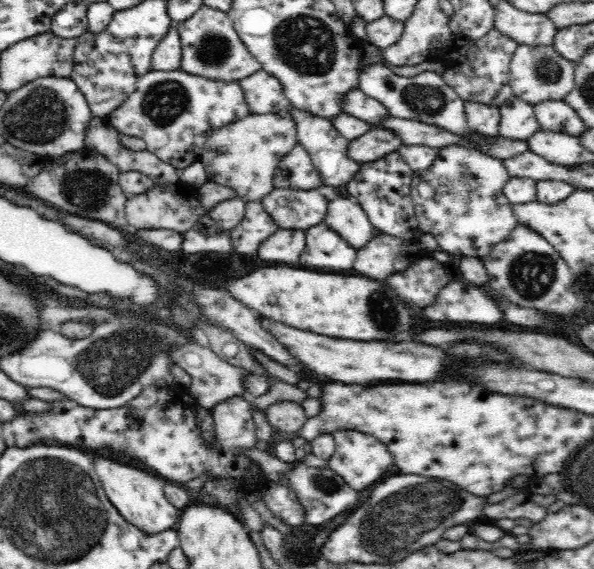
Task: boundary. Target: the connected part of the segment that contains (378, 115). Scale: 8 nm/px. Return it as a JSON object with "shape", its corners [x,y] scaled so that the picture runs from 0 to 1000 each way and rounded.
{"shape":[[[593,156],[576,174],[576,195],[618,214],[625,221],[636,218],[655,202],[653,193],[640,178],[616,167],[606,156]]]}

